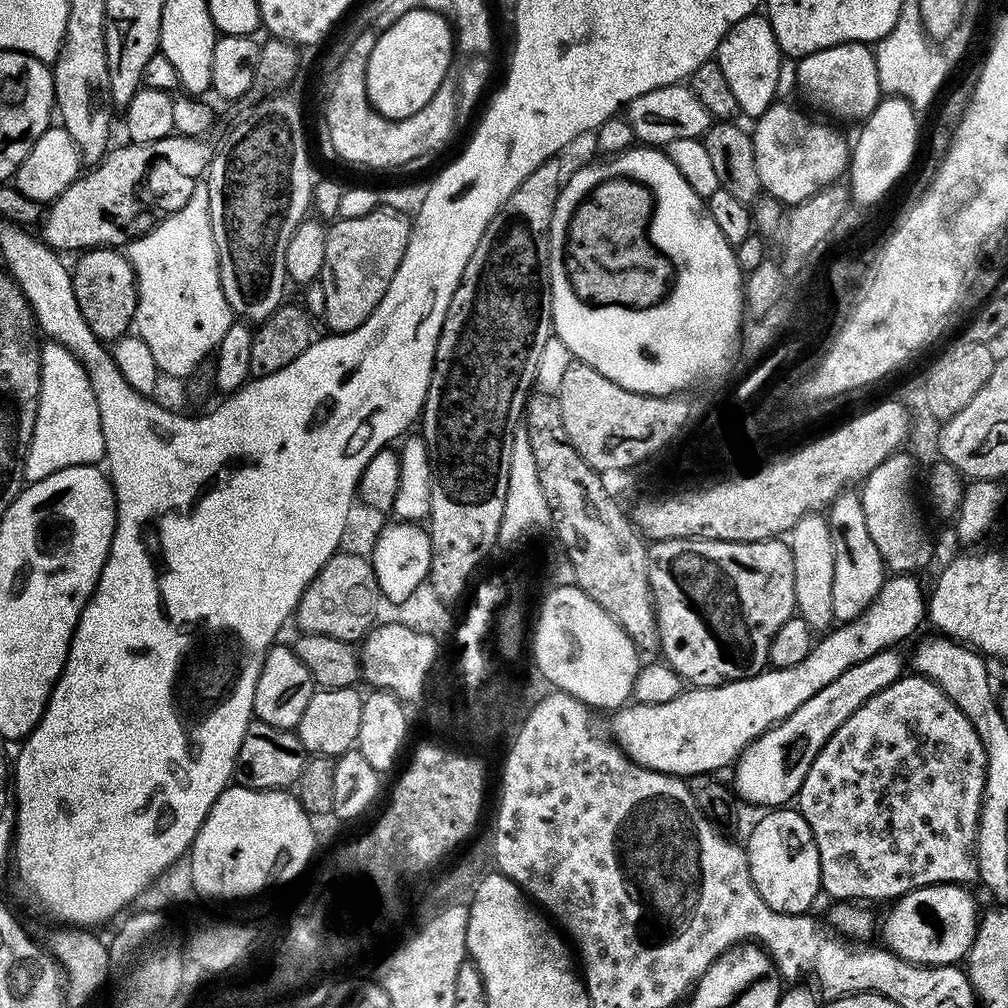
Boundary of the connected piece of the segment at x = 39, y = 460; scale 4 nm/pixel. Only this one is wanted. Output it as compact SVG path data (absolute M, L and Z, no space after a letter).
M55 342L45 345L40 353L38 414L32 441L24 453L24 478L28 484L50 478L50 474L70 466L99 465L104 460L100 411L86 370L62 345Z

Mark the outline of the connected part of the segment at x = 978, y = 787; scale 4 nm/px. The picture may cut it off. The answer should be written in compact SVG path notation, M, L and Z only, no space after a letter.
M905 674L886 686L878 694L874 694L822 746L822 750L814 758L806 778L798 793L798 810L806 818L812 831L814 842L820 855L820 887L836 902L872 902L868 900L888 900L895 902L901 896L912 892L915 888L925 888L931 884L975 885L978 880L976 870L976 823L980 817L980 803L984 797L986 782L986 750L982 746L982 738L978 738L978 730L954 706L954 702L932 680L919 674Z

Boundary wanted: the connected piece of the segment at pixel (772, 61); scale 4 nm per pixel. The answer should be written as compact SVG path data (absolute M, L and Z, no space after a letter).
M753 14L742 18L742 22L738 22L722 38L714 58L718 66L722 66L722 75L727 79L743 115L749 118L761 116L766 114L771 104L777 103L778 70L782 53L767 15Z

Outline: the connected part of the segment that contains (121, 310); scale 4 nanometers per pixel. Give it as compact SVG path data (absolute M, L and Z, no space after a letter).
M94 247L81 251L71 265L72 289L86 326L99 340L115 342L129 335L136 318L136 272L123 251L115 247Z

